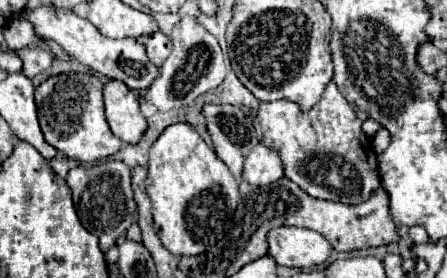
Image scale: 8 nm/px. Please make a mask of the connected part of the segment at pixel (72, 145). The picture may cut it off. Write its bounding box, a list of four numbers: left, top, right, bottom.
[34,73,124,163]

